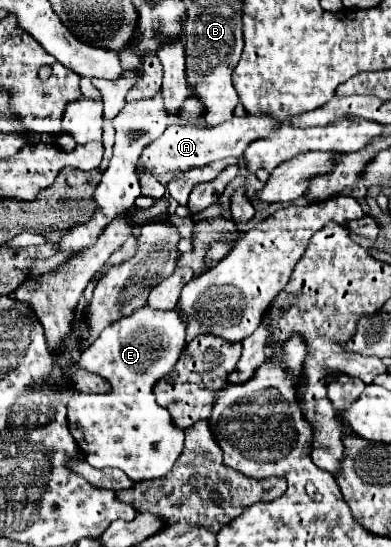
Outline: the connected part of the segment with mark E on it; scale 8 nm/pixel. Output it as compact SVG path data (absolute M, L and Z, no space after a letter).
M143 305L133 315L101 331L97 341L79 355L79 369L95 373L111 385L109 393L91 393L71 387L67 405L69 431L91 467L117 467L125 471L133 483L159 479L171 471L183 449L183 431L175 429L171 415L157 405L153 385L173 369L185 345L185 325L179 319L177 307L159 311Z

